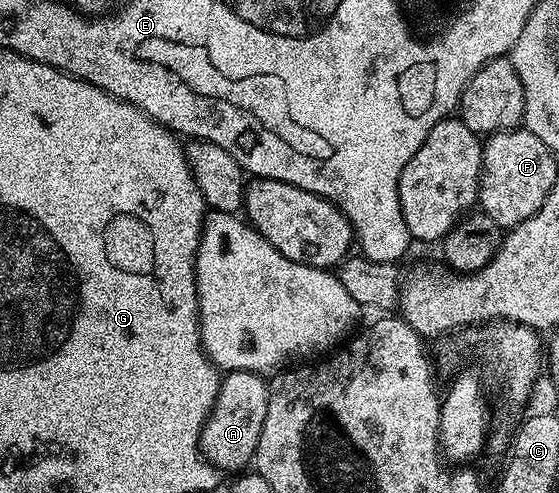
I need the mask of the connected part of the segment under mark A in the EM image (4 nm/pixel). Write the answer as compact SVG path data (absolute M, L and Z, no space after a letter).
M228 372L220 380L215 406L199 436L199 448L204 458L224 474L235 475L246 470L255 459L261 427L265 427L265 411L269 411L268 382L258 373Z

